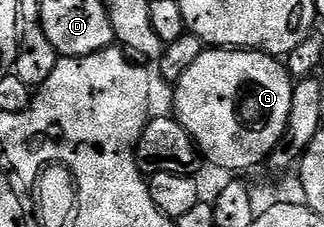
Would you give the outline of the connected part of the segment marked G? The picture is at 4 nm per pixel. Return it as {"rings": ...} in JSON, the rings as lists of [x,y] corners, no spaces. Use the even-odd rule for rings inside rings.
{"rings":[[[208,47],[198,59],[194,59],[194,64],[187,69],[186,75],[182,75],[180,81],[175,82],[176,89],[176,110],[174,116],[180,122],[180,126],[192,137],[192,142],[200,150],[203,160],[212,165],[217,165],[220,169],[252,169],[256,164],[263,162],[274,151],[274,147],[282,139],[286,131],[286,123],[290,119],[290,99],[292,98],[292,86],[294,81],[277,58],[269,57],[267,53],[253,51],[251,49],[225,49],[223,47]]]}

